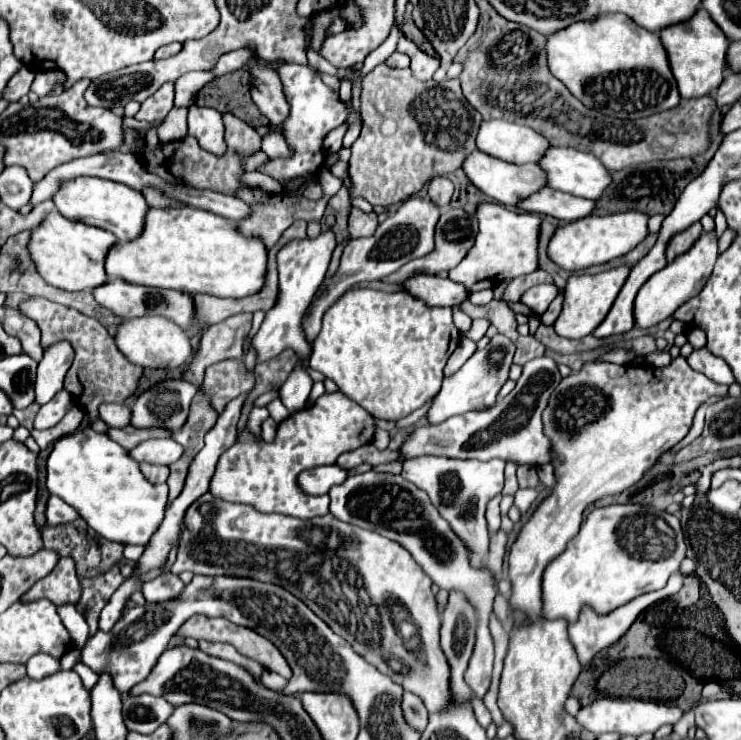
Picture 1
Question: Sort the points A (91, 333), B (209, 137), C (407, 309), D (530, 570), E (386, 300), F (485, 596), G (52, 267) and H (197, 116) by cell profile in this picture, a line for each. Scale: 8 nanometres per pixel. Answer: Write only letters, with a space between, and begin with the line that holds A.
A
B H
C E
D
F
G

